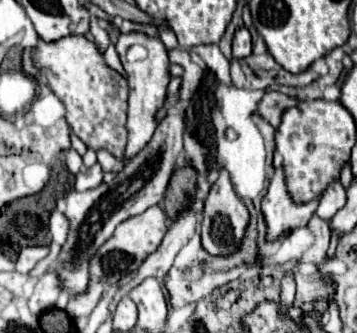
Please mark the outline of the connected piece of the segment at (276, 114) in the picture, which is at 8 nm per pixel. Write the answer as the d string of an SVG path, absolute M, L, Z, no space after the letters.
M270 91L270 93L264 93L264 97L260 99L258 107L256 107L256 113L268 121L272 127L276 127L280 123L280 117L284 113L284 109L296 105L298 99L294 97L288 97L284 93L278 93L278 91Z

